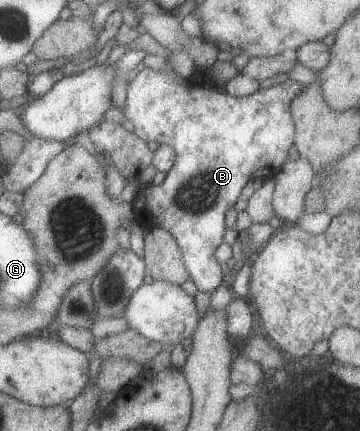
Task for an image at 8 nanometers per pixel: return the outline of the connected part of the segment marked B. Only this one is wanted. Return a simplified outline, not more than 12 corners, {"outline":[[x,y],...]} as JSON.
{"outline":[[145,68],[125,117],[178,151],[146,212],[198,290],[252,180],[291,160],[306,84],[244,98]]}

